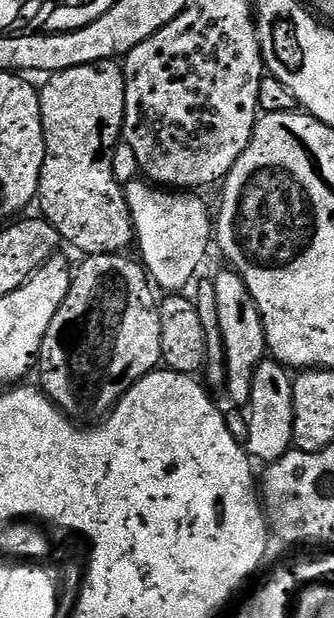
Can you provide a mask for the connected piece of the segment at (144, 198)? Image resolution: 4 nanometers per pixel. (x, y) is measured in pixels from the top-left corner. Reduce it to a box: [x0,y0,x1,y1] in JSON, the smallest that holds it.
[124,181,211,292]

